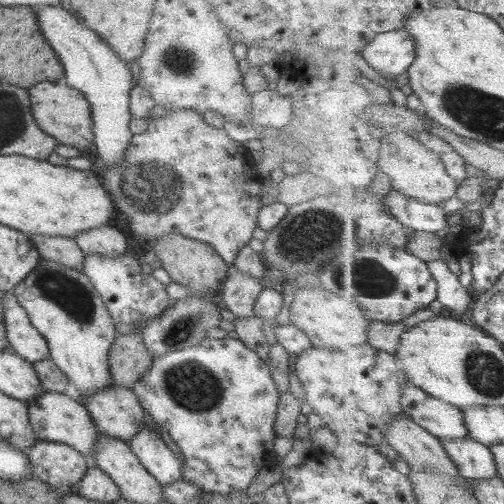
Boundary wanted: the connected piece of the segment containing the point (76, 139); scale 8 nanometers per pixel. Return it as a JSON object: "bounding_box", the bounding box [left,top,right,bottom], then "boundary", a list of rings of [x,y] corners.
{"bounding_box":[29,82,94,153],"boundary":[[[39,82],[29,88],[29,104],[31,115],[37,126],[49,136],[52,136],[63,146],[71,146],[81,153],[86,153],[94,144],[92,120],[89,104],[81,91],[65,84]]]}

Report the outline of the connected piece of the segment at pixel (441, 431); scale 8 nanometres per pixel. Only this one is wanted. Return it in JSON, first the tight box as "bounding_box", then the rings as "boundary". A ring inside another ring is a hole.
{"bounding_box":[402,382,468,439],"boundary":[[[414,382],[402,386],[404,412],[438,438],[462,439],[468,436],[465,415],[450,402],[431,397]]]}

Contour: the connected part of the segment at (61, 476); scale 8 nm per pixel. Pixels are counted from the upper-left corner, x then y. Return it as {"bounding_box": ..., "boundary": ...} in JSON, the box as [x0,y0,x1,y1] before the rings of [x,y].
{"bounding_box":[26,440,90,490],"boundary":[[[36,440],[26,456],[33,477],[63,490],[81,479],[90,465],[73,447],[44,440]]]}

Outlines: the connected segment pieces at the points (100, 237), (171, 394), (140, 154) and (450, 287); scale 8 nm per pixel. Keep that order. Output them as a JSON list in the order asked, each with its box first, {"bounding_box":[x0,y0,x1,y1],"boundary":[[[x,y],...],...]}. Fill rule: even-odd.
[{"bounding_box":[73,225,128,258],"boundary":[[[101,225],[75,233],[73,239],[85,255],[100,254],[115,258],[128,252],[125,236],[110,225]]]},{"bounding_box":[131,336,280,493],"boundary":[[[230,336],[219,338],[205,337],[193,346],[174,350],[152,359],[150,368],[131,387],[133,394],[137,397],[139,404],[143,407],[158,427],[163,428],[169,434],[171,440],[175,442],[183,461],[181,465],[181,478],[189,484],[194,484],[197,488],[209,493],[230,493],[233,491],[245,491],[253,482],[253,479],[262,474],[267,467],[274,465],[274,455],[272,454],[274,434],[274,416],[280,392],[275,388],[269,367],[263,362],[256,352],[247,348],[240,340]]]},{"bounding_box":[100,110,264,266],"boundary":[[[189,110],[167,111],[163,117],[148,118],[147,128],[139,134],[132,134],[129,142],[128,147],[124,150],[123,159],[115,163],[113,168],[107,168],[103,172],[100,182],[111,197],[112,203],[128,218],[131,234],[138,238],[138,240],[140,238],[144,241],[160,238],[165,234],[180,234],[185,238],[209,244],[227,266],[233,265],[239,249],[251,240],[252,232],[256,227],[259,200],[264,195],[261,188],[263,179],[259,177],[258,170],[256,169],[257,164],[249,150],[244,148],[240,142],[232,140],[222,128],[209,126],[203,120],[202,114]]]},{"bounding_box":[428,259,475,316],"boundary":[[[443,259],[429,261],[428,267],[438,282],[438,301],[459,316],[471,311],[475,301],[472,291],[461,286],[459,278],[449,270]]]}]

